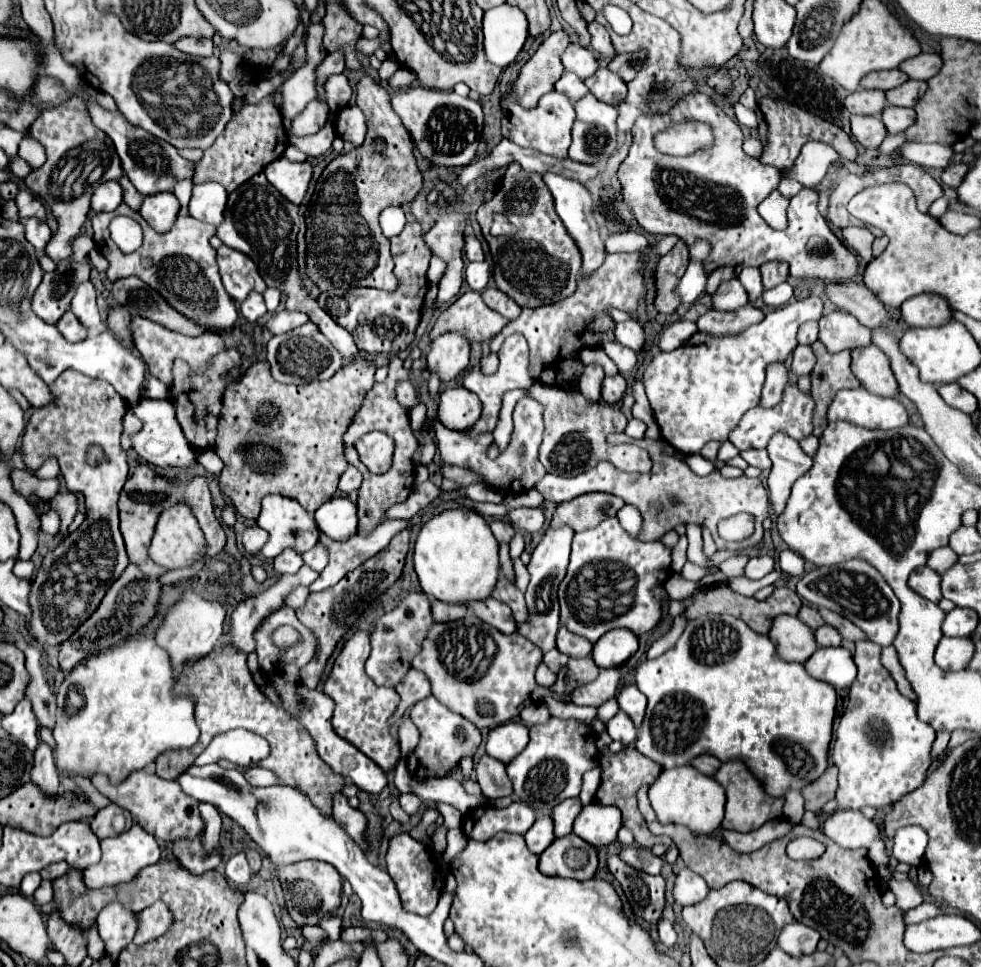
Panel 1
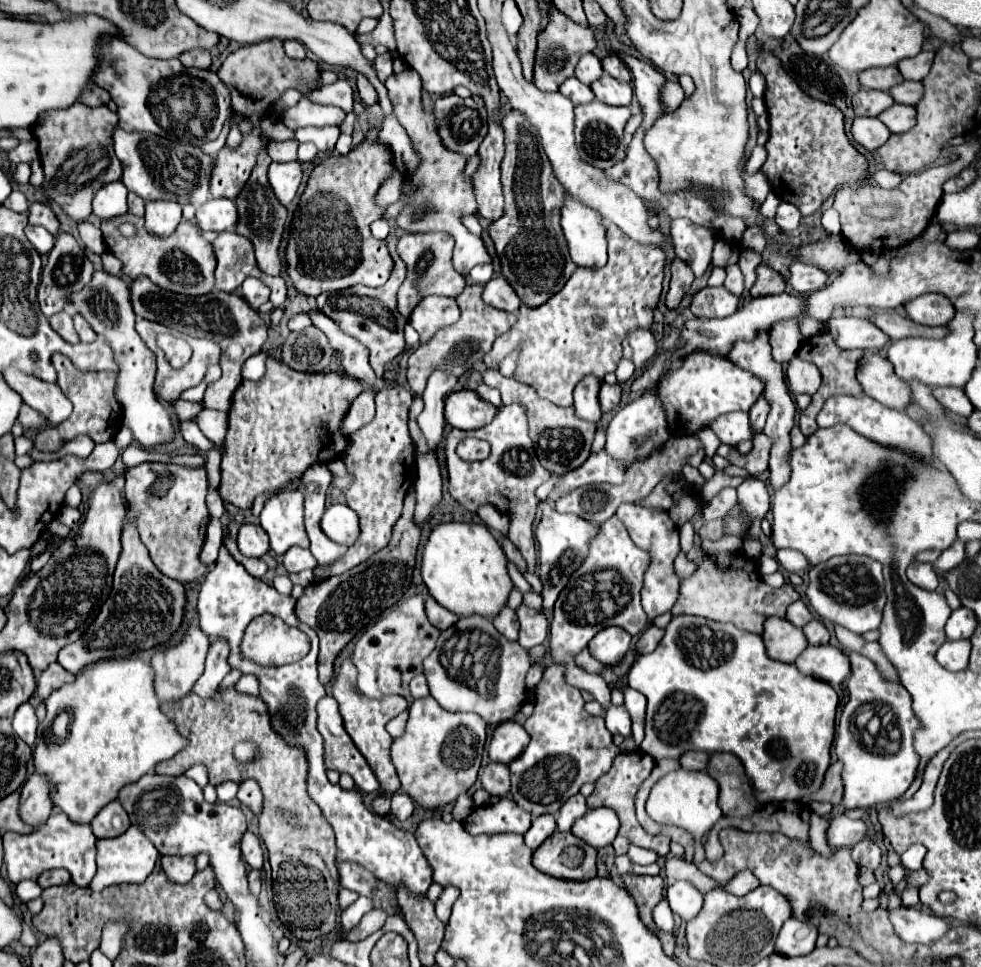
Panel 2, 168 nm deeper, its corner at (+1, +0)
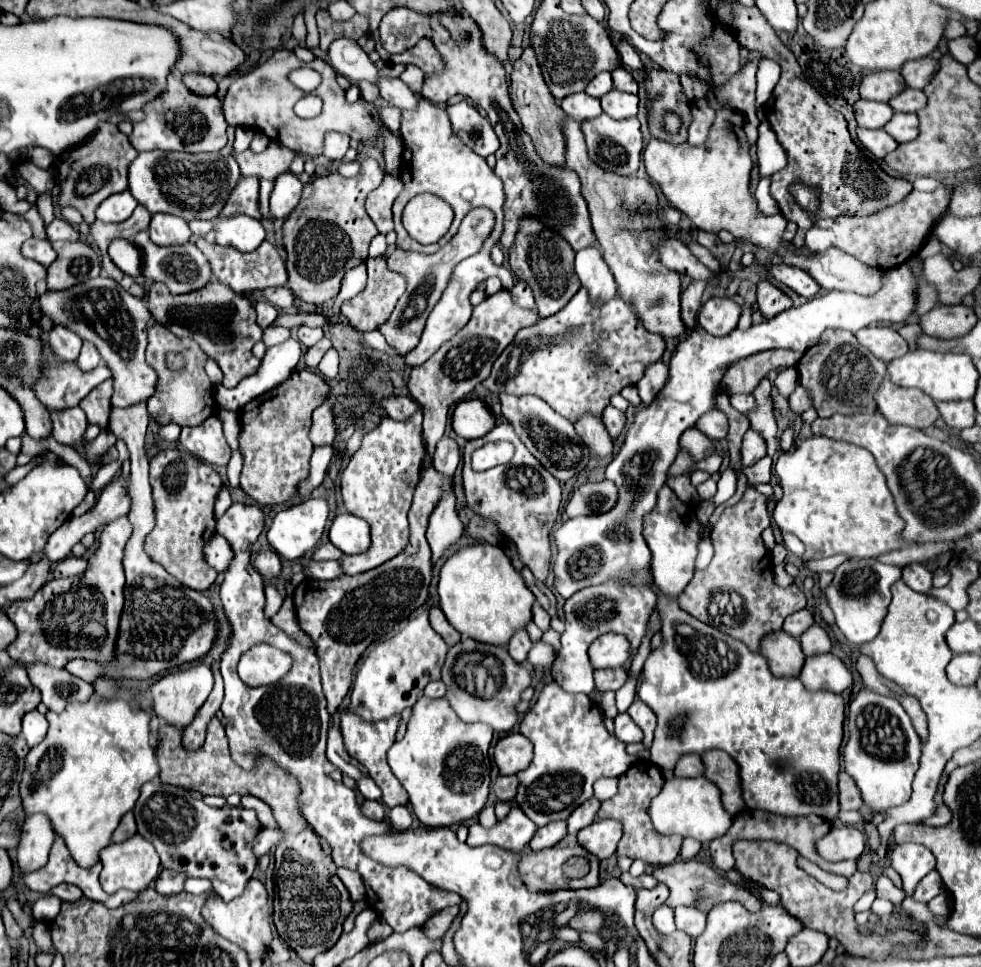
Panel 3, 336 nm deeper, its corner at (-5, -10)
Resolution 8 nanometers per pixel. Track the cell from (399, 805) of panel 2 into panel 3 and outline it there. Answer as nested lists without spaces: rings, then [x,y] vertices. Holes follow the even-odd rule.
[[[404,805],[390,809],[388,819],[390,819],[390,825],[392,825],[394,829],[398,829],[398,831],[408,831],[410,825],[412,825],[412,813],[410,813],[408,807],[404,807]]]

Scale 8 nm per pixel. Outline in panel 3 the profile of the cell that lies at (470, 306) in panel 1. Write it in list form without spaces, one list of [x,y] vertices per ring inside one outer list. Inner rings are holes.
[[[502,289],[486,297],[480,305],[476,305],[468,325],[462,331],[458,331],[448,343],[444,343],[436,351],[436,355],[432,355],[424,365],[412,367],[408,391],[424,407],[424,439],[430,451],[434,451],[436,439],[440,439],[446,431],[450,405],[462,401],[478,383],[482,383],[490,375],[494,361],[512,343],[514,335],[522,327],[534,325],[536,319],[538,319],[536,311],[520,309],[518,305],[512,303],[510,293]]]

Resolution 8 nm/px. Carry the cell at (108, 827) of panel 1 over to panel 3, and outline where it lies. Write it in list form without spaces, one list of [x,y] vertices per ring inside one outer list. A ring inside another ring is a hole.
[[[128,811],[128,813],[120,819],[120,825],[116,827],[116,831],[114,831],[114,835],[112,835],[112,843],[126,841],[126,839],[130,839],[134,833],[136,833],[136,821],[134,821],[132,811]]]

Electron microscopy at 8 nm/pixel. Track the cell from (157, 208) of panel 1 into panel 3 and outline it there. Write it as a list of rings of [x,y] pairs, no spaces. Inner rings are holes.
[[[164,213],[152,215],[148,233],[156,245],[184,245],[192,235],[190,227],[184,219],[164,215]]]

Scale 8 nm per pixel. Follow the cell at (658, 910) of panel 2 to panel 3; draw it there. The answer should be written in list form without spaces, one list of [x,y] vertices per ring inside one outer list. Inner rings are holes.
[[[666,905],[658,907],[654,911],[654,927],[662,933],[662,935],[670,935],[676,931],[676,923],[674,923],[674,911]]]

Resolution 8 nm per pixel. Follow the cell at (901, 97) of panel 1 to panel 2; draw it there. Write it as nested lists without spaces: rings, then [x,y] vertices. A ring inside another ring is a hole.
[[[902,81],[900,85],[894,85],[888,93],[892,95],[892,99],[896,103],[916,105],[922,99],[924,89],[922,89],[922,83],[918,83],[918,81]]]

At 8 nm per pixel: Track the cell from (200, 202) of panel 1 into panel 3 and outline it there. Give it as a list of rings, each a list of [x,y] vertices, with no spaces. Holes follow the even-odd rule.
[[[246,215],[216,217],[212,229],[216,231],[216,243],[238,251],[254,251],[266,237],[262,223]]]

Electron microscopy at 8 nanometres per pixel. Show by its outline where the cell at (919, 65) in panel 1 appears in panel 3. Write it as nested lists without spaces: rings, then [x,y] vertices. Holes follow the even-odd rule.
[[[922,57],[922,59],[916,59],[916,61],[904,63],[900,73],[902,73],[902,77],[904,77],[908,87],[912,87],[912,89],[924,89],[930,83],[932,75],[938,71],[938,67],[940,65],[938,65],[936,59]]]

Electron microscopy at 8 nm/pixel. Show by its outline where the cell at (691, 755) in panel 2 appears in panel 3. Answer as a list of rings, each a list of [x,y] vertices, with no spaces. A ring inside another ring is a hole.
[[[684,755],[674,769],[676,777],[702,777],[704,775],[704,763],[700,755]]]

